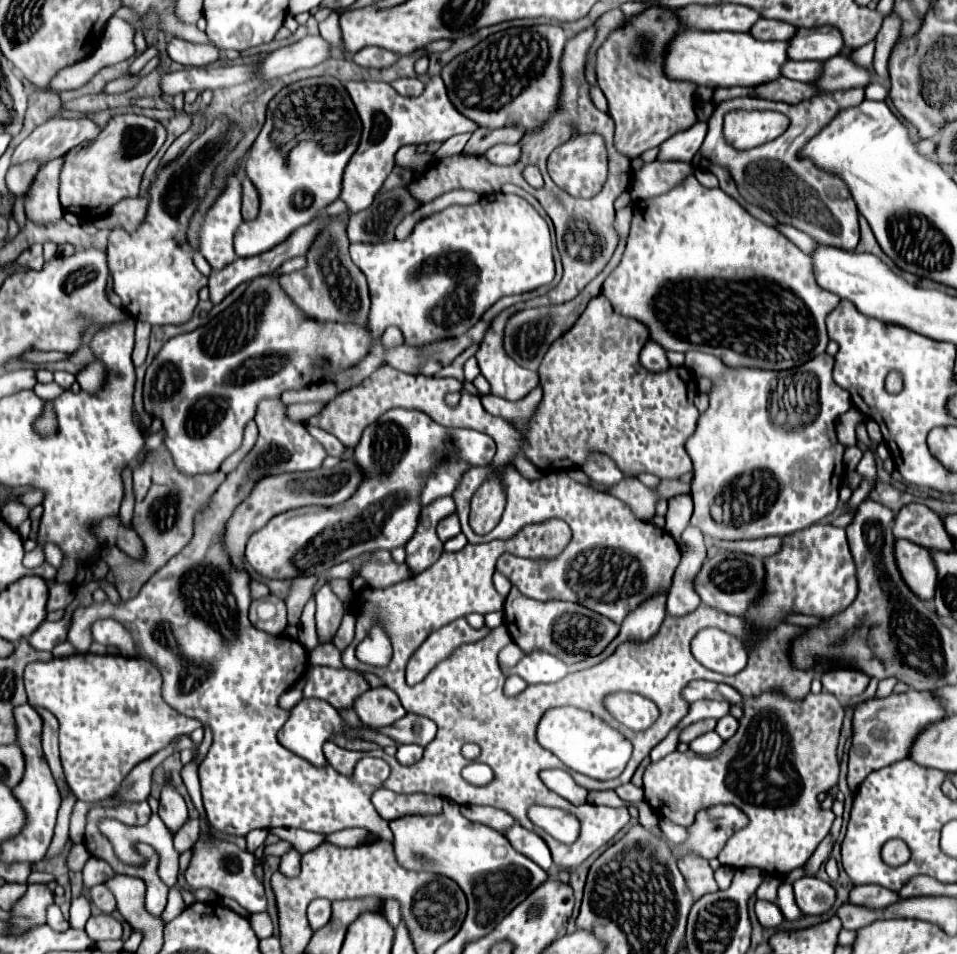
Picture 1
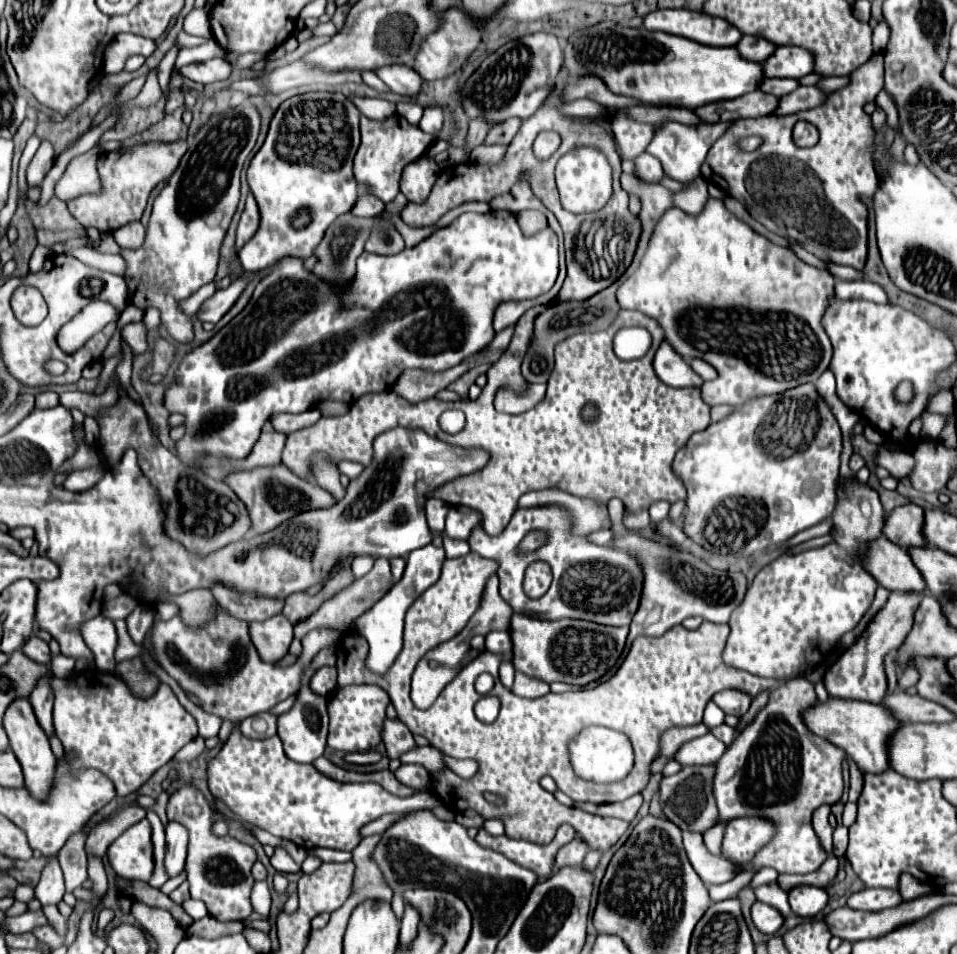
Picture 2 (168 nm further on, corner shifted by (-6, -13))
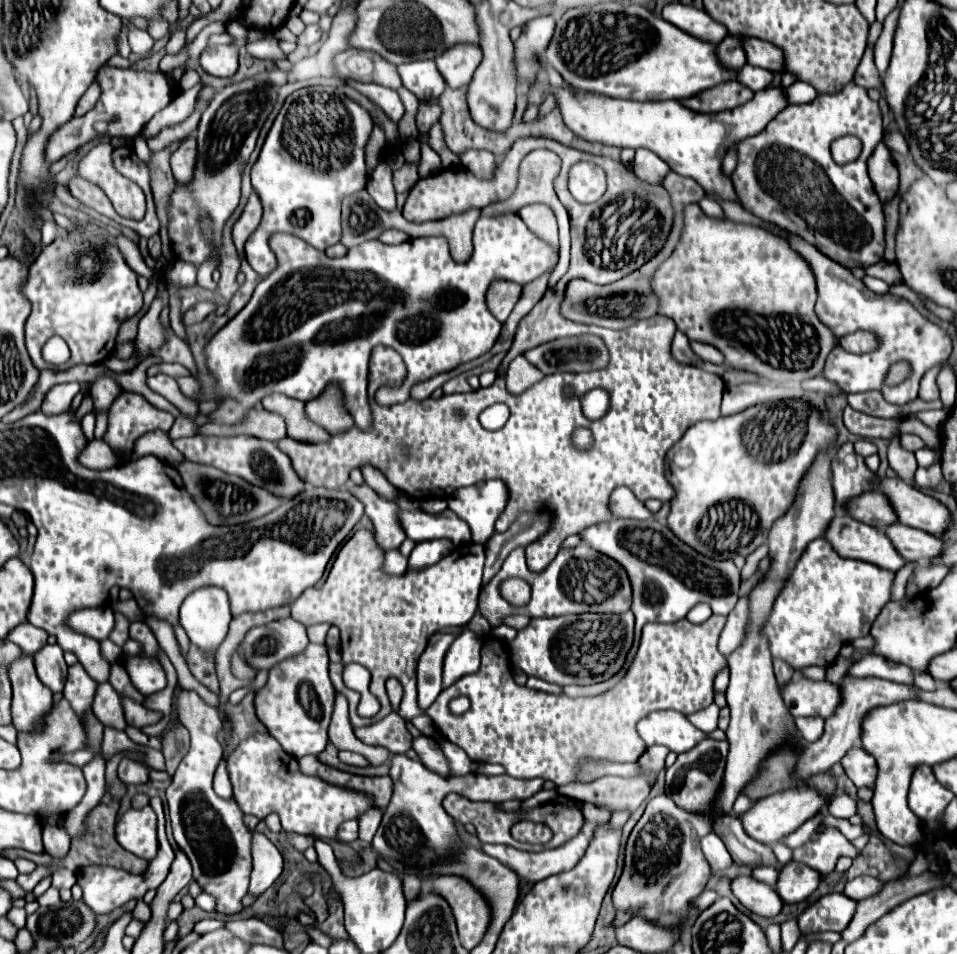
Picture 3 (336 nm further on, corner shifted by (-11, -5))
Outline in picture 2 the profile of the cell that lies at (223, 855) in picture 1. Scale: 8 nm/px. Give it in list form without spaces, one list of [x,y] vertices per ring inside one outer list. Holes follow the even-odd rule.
[[[183,786],[169,798],[167,818],[183,822],[183,826],[189,828],[189,854],[185,870],[187,882],[191,884],[191,898],[205,902],[209,914],[217,920],[247,920],[253,914],[249,896],[255,882],[251,876],[251,866],[257,860],[255,850],[235,838],[217,838],[211,834],[211,824],[221,816],[209,808],[203,794],[195,788]]]

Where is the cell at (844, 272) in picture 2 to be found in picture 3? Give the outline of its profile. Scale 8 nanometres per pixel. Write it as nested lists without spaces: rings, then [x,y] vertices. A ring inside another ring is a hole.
[[[882,260],[882,262],[874,264],[874,266],[870,266],[870,268],[866,270],[866,274],[884,280],[888,286],[896,286],[896,284],[902,282],[902,274],[900,274],[898,266],[896,266],[894,262],[886,262],[886,260]]]

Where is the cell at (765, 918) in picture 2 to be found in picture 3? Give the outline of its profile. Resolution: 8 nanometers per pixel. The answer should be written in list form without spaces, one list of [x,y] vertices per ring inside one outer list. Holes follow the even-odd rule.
[[[736,876],[730,884],[732,894],[754,914],[760,916],[776,916],[782,908],[782,900],[774,888],[752,878],[752,876]]]

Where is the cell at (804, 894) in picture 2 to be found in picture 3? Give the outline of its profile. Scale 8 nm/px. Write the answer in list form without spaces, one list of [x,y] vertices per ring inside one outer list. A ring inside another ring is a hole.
[[[790,860],[782,866],[776,880],[776,892],[784,902],[802,902],[806,900],[820,882],[820,874],[798,860]]]

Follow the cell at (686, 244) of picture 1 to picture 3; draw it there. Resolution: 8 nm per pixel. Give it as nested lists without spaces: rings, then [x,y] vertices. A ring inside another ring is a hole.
[[[698,204],[686,206],[680,244],[656,270],[652,288],[660,296],[660,314],[670,316],[678,330],[690,340],[716,346],[726,356],[726,364],[730,368],[756,372],[776,384],[798,384],[818,376],[830,348],[838,342],[830,328],[820,324],[814,314],[816,280],[804,258],[800,258],[784,240],[768,230],[750,224],[736,224],[732,220],[710,218]]]

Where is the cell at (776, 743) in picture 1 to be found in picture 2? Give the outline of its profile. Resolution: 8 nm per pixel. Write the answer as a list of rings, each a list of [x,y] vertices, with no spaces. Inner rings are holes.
[[[791,678],[789,684],[781,684],[771,692],[767,706],[739,732],[715,764],[713,796],[719,810],[717,822],[755,816],[775,826],[771,842],[765,844],[751,862],[741,864],[741,870],[773,868],[779,874],[809,874],[827,860],[813,832],[811,814],[821,804],[835,804],[841,800],[841,764],[845,760],[845,750],[807,728],[803,712],[817,704],[819,700],[813,686],[807,684],[807,680]],[[729,764],[737,764],[731,778]]]

